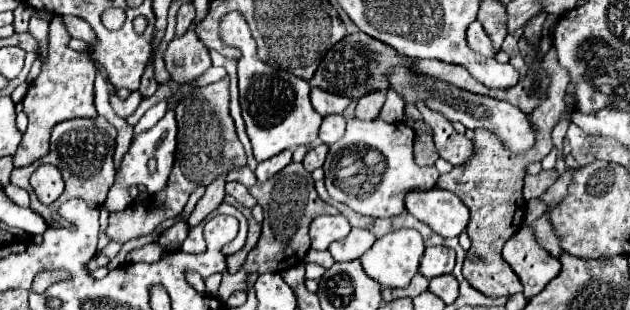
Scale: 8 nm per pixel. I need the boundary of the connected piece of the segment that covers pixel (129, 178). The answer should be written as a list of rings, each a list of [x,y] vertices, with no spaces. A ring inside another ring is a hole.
[[[168,110],[163,119],[153,129],[149,129],[149,131],[145,131],[139,137],[133,139],[127,155],[124,155],[122,159],[121,175],[115,179],[115,185],[107,195],[105,205],[109,207],[109,211],[121,211],[123,207],[127,207],[133,201],[129,197],[129,187],[131,185],[145,185],[151,195],[155,195],[155,191],[161,191],[163,183],[167,183],[167,175],[171,173],[171,163],[175,161],[175,145],[177,145],[177,123],[175,123],[174,111]],[[151,158],[157,162],[155,173],[150,173],[147,166]]]

